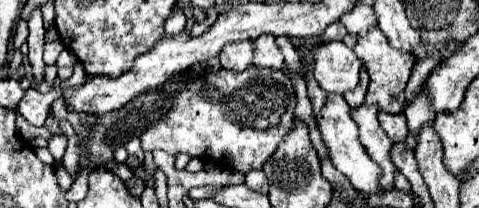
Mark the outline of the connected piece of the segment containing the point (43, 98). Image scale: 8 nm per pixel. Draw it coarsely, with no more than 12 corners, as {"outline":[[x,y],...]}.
{"outline":[[57,80],[47,94],[29,88],[17,112],[43,126],[53,100],[63,96]]}

